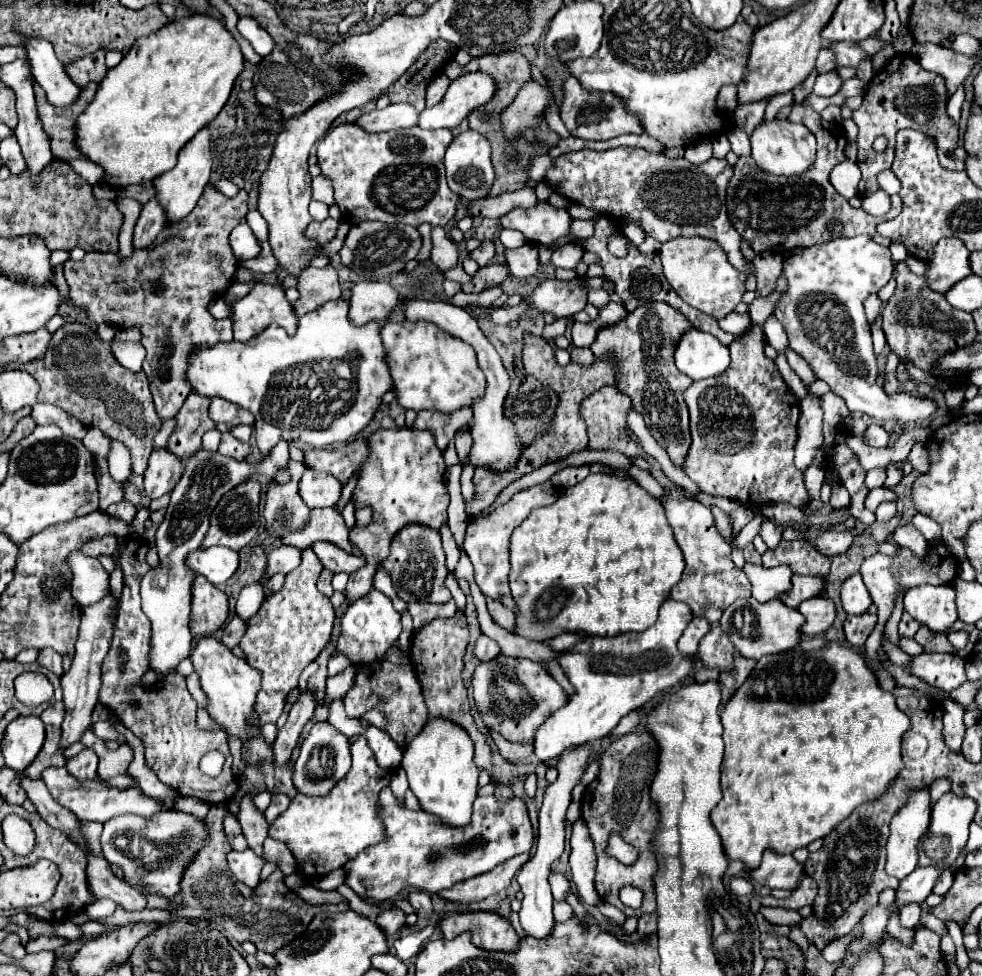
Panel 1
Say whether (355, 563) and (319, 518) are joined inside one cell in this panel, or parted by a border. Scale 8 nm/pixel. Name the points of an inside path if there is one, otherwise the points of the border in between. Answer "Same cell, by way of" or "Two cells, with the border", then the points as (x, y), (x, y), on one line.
Two cells, with the border (312, 548), (312, 545), (315, 545), (317, 542), (323, 541), (337, 545), (337, 548), (343, 549), (346, 553), (365, 558)

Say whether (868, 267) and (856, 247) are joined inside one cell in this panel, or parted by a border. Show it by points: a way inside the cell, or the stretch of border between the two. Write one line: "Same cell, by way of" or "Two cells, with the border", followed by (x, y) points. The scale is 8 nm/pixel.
Same cell, by way of (860, 257)

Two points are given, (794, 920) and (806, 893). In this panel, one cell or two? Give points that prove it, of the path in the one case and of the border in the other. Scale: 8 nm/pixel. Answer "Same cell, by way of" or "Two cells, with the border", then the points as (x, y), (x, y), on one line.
Two cells, with the border (758, 911), (760, 906), (772, 906), (779, 907), (782, 909), (799, 911)

